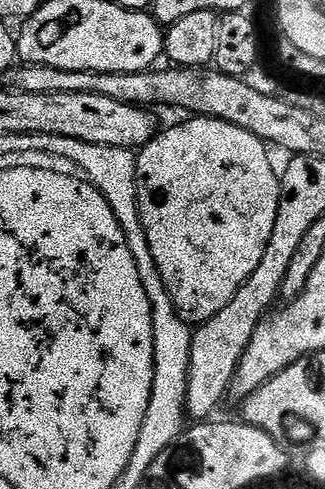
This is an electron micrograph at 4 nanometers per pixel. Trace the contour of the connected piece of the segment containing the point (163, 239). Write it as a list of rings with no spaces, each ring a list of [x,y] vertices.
[[[194,115],[192,118],[185,118],[182,124],[177,124],[174,128],[158,131],[153,137],[153,141],[136,153],[137,158],[137,205],[139,206],[139,218],[143,222],[143,230],[147,234],[147,246],[151,246],[151,255],[155,258],[155,266],[159,266],[159,274],[163,278],[163,286],[167,286],[167,294],[171,294],[171,302],[175,302],[175,310],[179,318],[183,318],[190,326],[205,324],[255,274],[255,266],[263,262],[263,250],[267,250],[267,242],[271,242],[271,230],[275,230],[275,214],[279,210],[279,194],[281,193],[281,182],[278,169],[273,169],[273,164],[269,161],[270,149],[264,140],[255,134],[235,126],[231,122],[216,120],[210,116]]]

